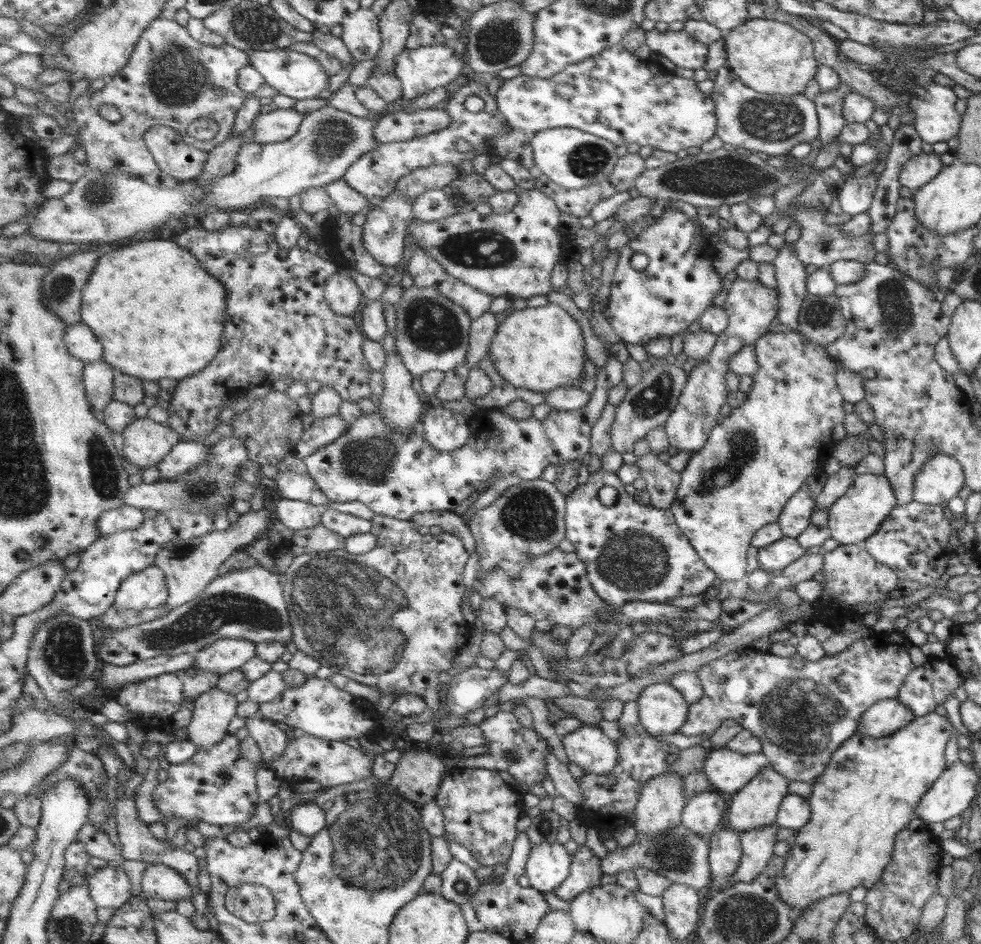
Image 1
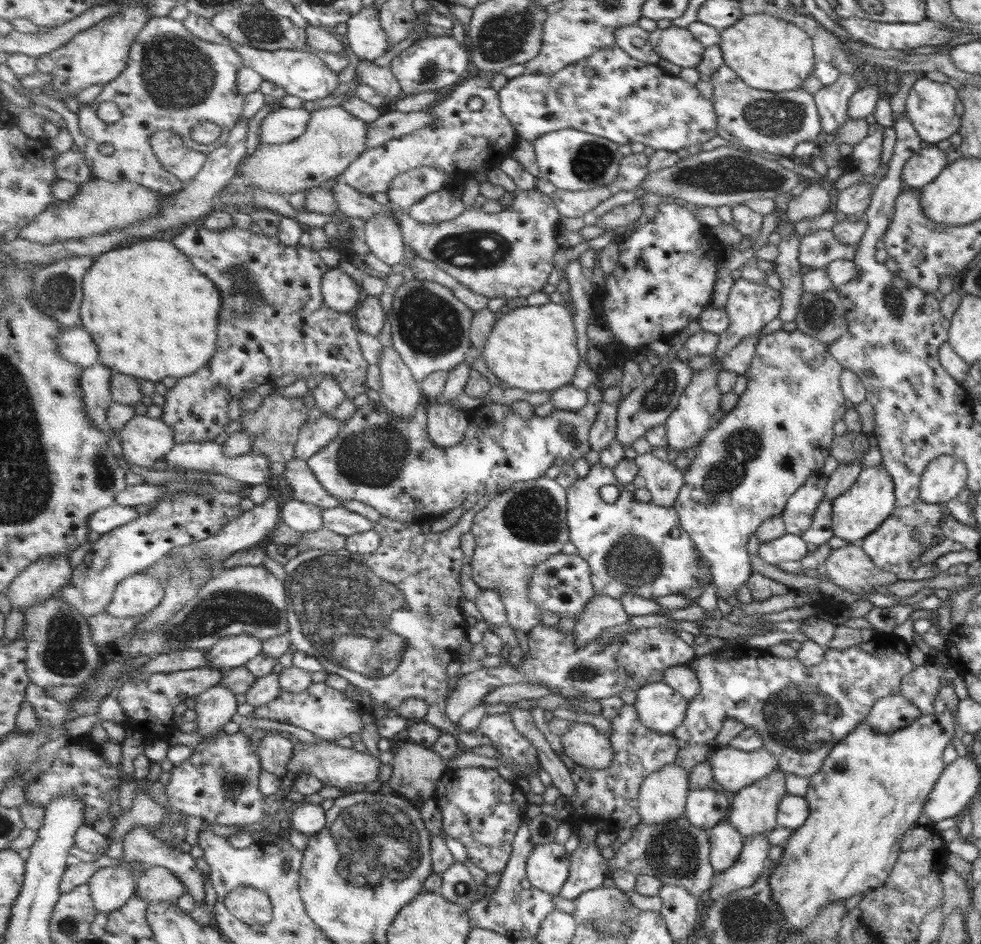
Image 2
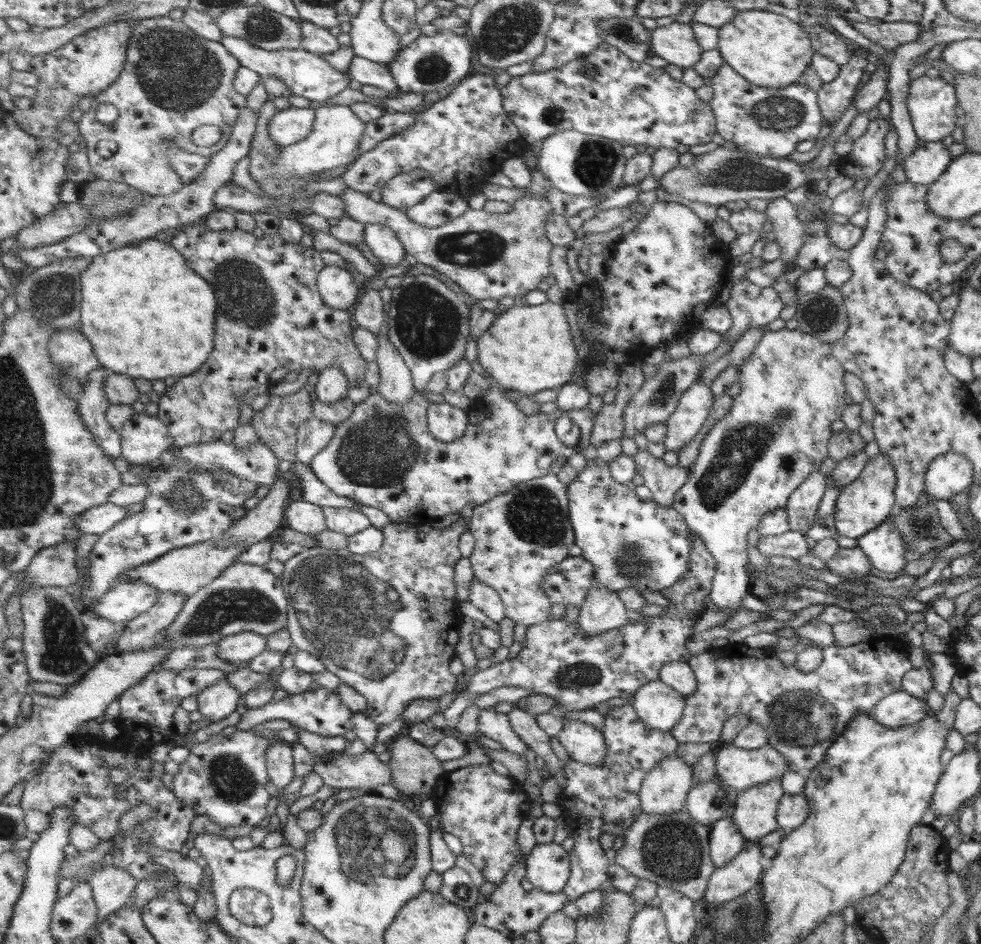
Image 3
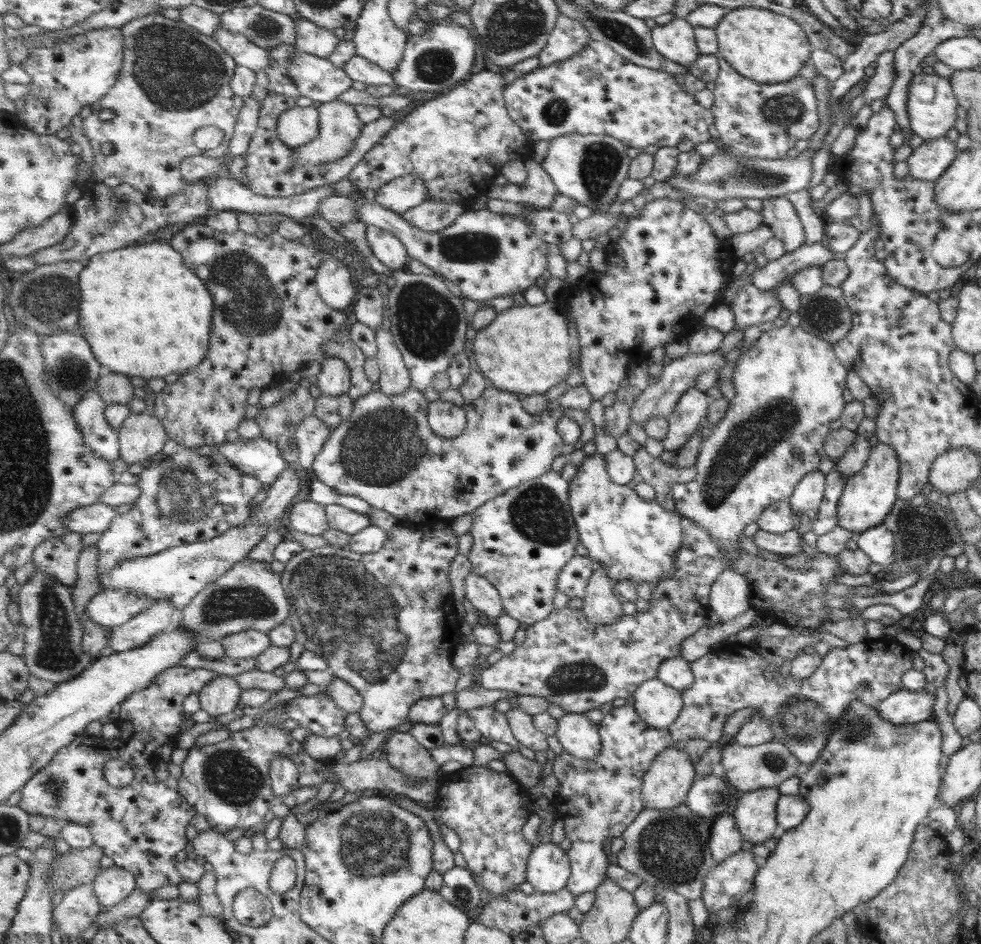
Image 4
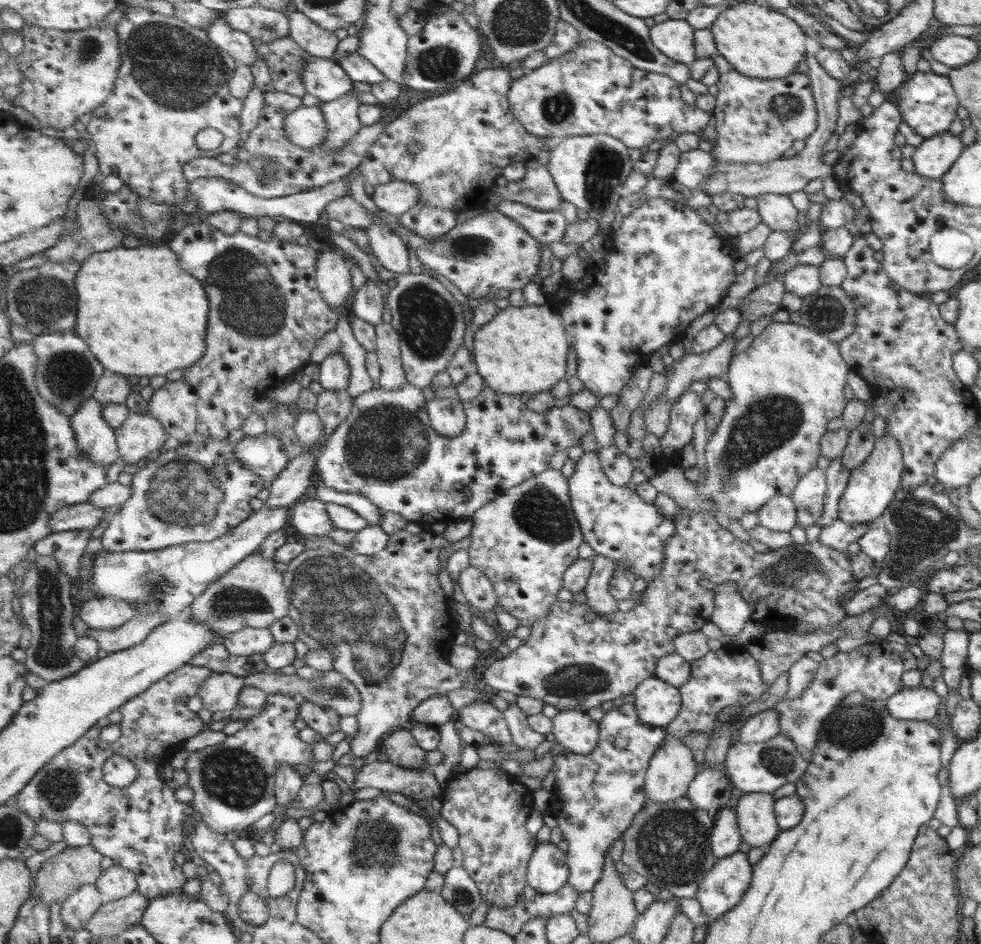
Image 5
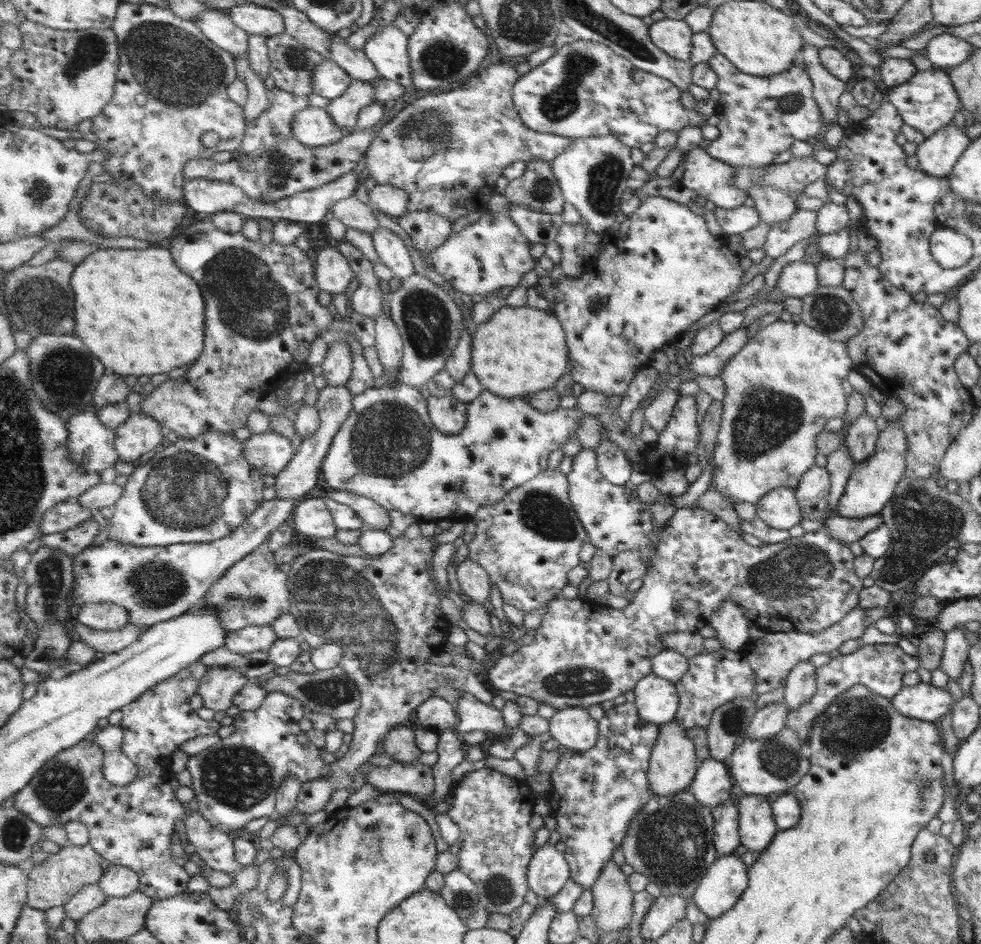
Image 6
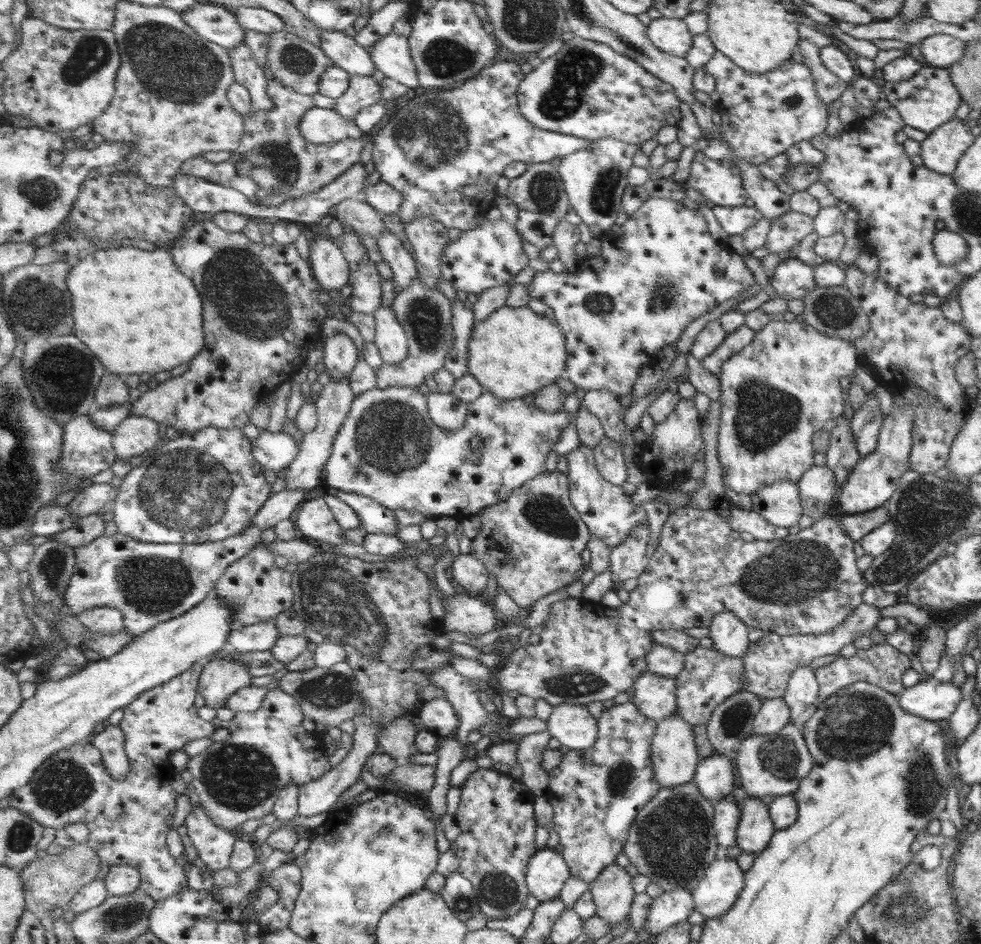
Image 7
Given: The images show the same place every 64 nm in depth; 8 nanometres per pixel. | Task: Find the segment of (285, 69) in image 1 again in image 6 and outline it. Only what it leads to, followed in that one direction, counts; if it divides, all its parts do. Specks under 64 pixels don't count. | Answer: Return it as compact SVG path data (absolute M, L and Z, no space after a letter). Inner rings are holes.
M209 9L195 24L214 44L232 53L236 59L248 58L250 35L235 25L227 12ZM323 59L313 71L313 93L332 101L343 96L353 80L335 61Z

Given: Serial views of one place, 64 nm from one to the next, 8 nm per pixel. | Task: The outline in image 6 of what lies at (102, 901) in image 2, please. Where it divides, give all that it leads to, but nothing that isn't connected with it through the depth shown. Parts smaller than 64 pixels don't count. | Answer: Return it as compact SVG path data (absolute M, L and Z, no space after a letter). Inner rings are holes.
M113 864L107 868L99 884L108 898L129 896L141 886L138 873L131 868Z

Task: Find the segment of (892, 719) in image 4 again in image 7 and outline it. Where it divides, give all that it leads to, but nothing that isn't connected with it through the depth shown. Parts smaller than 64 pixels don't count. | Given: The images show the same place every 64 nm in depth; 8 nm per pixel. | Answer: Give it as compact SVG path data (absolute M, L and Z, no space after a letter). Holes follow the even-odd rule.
M930 675L913 686L903 687L903 691L897 694L897 704L903 712L933 722L949 717L959 702L959 688L952 682L935 682Z

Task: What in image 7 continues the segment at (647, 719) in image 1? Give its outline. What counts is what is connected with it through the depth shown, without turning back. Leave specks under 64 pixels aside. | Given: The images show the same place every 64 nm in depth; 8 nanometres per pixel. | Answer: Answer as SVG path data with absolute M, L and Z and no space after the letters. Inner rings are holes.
M648 670L637 680L632 701L651 720L671 718L678 712L676 679Z

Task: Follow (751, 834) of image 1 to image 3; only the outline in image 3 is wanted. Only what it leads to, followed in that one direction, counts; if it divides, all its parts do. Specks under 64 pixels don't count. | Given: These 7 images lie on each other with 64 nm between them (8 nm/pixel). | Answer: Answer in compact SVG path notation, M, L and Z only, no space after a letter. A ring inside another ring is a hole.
M747 840L732 860L712 872L708 886L704 888L704 904L715 908L757 886L764 870L760 858L761 846L757 840Z

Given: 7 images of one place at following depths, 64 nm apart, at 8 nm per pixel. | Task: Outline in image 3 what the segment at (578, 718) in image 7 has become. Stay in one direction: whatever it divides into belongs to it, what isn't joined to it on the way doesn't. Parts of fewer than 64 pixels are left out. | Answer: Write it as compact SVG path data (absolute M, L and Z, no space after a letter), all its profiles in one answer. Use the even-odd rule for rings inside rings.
M563 718L563 727L558 741L570 758L591 766L599 766L605 762L609 745L603 731L600 732L595 726L581 720L567 718Z

